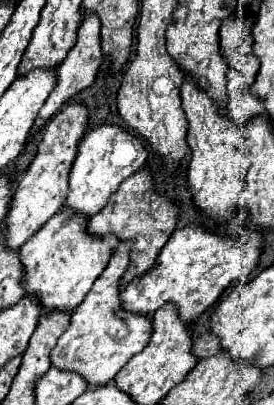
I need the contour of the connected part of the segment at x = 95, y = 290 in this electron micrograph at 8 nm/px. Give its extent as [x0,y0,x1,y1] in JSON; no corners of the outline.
[50,244,150,386]

